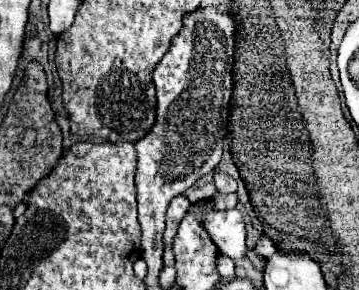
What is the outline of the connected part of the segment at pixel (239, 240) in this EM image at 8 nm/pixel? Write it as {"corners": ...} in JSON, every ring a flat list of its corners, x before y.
{"corners":[[236,207,220,213,208,213,208,217,204,217,204,229,208,229,208,235,224,255,234,261,246,259,246,223]]}

